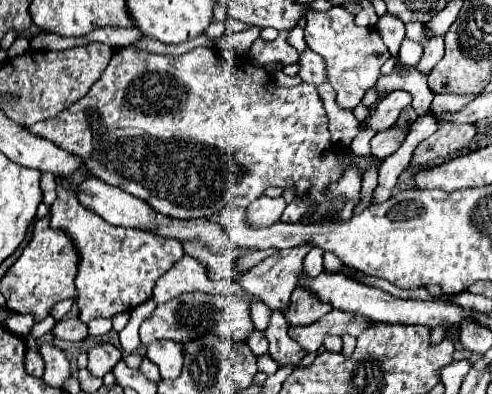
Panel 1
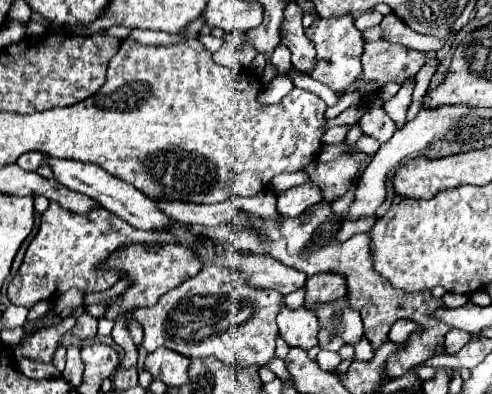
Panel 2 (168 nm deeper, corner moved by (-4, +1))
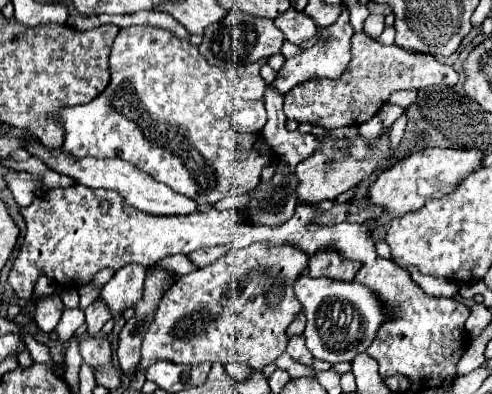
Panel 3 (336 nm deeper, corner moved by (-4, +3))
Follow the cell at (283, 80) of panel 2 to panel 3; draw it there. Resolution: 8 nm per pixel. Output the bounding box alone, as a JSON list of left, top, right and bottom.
[232,101,266,133]

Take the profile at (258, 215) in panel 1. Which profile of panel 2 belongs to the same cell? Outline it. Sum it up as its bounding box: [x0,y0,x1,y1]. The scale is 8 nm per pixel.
[276,181,322,217]

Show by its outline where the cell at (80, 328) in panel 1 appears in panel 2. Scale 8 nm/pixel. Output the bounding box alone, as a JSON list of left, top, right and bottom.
[72,313,98,339]

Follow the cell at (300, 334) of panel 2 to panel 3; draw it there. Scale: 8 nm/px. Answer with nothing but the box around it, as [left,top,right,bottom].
[286,335,314,367]

